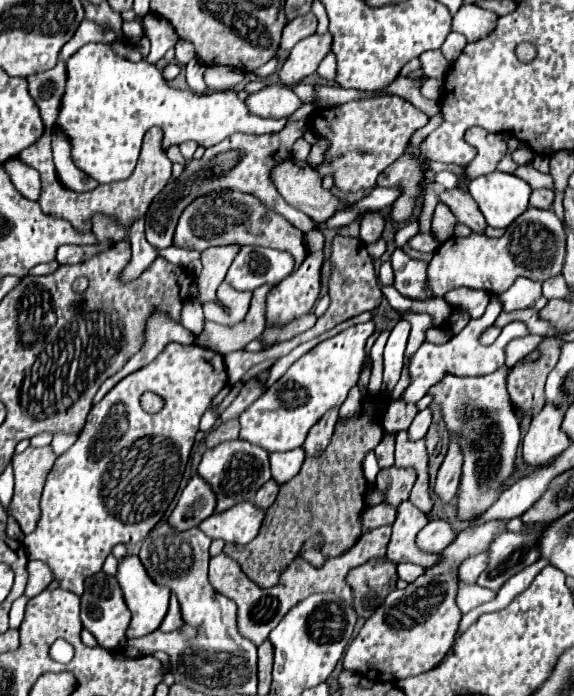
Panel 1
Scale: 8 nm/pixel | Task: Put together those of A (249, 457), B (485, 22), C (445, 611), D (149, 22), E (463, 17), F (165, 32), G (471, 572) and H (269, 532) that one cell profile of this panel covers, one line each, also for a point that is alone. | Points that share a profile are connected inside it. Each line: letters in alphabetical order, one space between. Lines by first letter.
A
B E
C
D F
G
H

